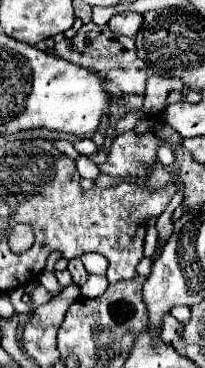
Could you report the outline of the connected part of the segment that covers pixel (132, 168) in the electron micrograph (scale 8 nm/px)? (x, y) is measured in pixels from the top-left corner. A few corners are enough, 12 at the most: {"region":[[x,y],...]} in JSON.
{"region":[[151,130],[113,140],[101,172],[145,178],[161,140]]}

